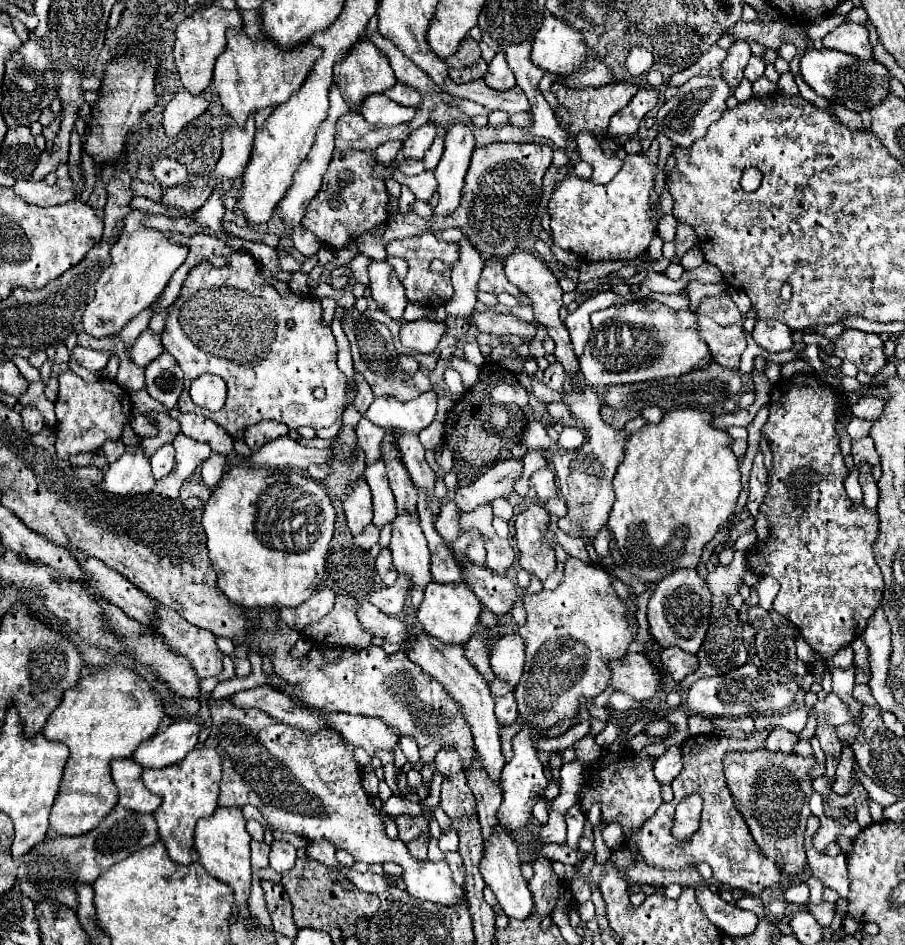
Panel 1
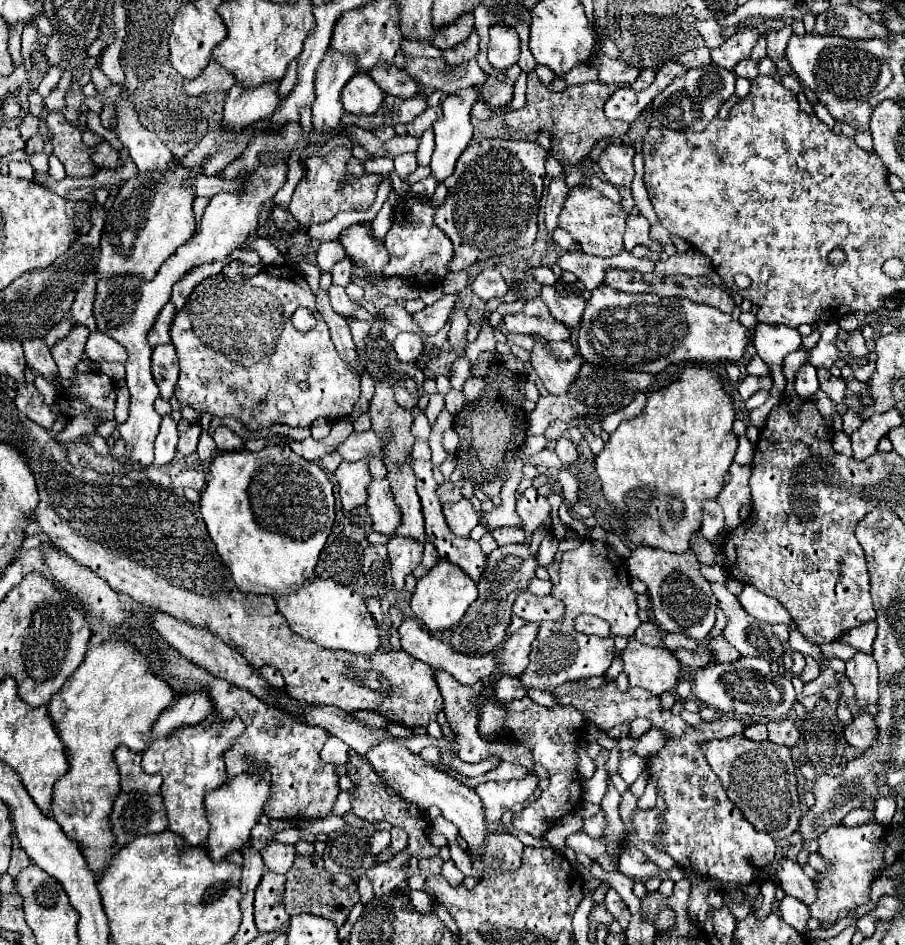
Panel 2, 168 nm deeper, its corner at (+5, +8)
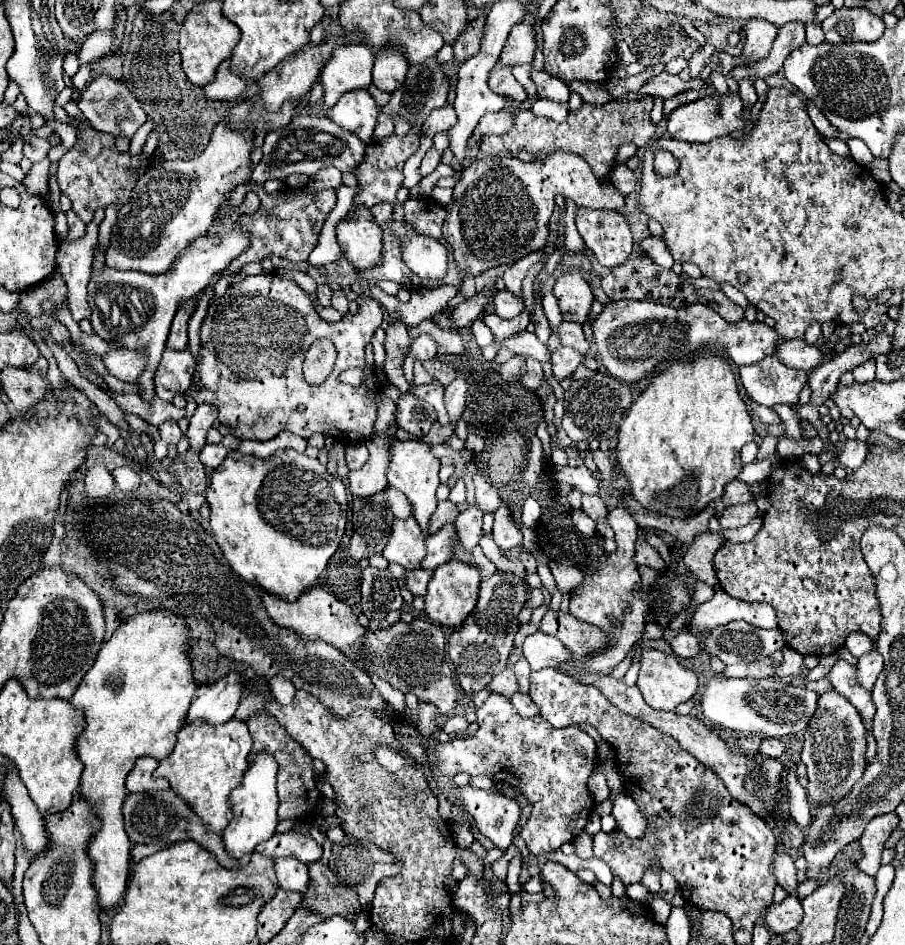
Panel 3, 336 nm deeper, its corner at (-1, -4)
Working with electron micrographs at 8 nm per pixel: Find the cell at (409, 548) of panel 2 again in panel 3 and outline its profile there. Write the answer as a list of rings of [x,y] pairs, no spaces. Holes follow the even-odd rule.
[[[446,523],[438,533],[426,537],[428,555],[426,555],[426,561],[422,561],[422,567],[436,567],[450,561],[454,557],[454,551],[452,551],[454,541],[458,541],[454,523]]]

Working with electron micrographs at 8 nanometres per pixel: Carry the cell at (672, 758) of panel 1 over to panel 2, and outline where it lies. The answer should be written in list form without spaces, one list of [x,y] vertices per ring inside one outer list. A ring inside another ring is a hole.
[[[650,777],[644,795],[638,799],[638,807],[640,809],[650,809],[654,805],[656,805],[656,777]]]

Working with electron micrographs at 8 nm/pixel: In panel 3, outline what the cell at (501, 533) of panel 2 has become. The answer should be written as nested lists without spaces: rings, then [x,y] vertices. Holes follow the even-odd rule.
[[[502,501],[498,511],[494,513],[492,537],[502,551],[508,551],[522,543],[522,531],[516,527],[516,521],[510,517],[510,505],[506,501]]]

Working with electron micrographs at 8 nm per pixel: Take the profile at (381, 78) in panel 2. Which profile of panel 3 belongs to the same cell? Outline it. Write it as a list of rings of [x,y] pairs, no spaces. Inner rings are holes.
[[[384,45],[384,49],[376,57],[372,79],[378,89],[392,93],[404,83],[406,71],[408,61],[404,51],[398,45]]]

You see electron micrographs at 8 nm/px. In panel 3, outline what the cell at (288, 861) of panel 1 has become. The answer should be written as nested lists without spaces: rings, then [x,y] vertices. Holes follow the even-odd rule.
[[[276,859],[276,875],[278,875],[278,885],[284,891],[298,891],[304,893],[308,887],[308,867],[300,863],[298,859]]]

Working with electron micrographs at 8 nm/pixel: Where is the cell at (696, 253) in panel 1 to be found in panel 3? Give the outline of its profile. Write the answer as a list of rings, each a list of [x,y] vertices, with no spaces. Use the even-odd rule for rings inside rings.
[[[648,237],[648,239],[644,239],[640,245],[642,245],[644,253],[646,253],[656,265],[660,265],[660,267],[664,267],[664,269],[672,269],[674,259],[672,259],[672,253],[670,253],[670,249],[666,247],[666,243],[664,243],[662,237]]]

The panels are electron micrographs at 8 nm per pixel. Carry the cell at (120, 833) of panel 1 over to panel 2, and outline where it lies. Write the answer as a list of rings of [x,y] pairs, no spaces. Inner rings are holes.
[[[120,793],[110,813],[116,845],[124,847],[140,835],[162,833],[168,827],[162,797],[148,793]]]

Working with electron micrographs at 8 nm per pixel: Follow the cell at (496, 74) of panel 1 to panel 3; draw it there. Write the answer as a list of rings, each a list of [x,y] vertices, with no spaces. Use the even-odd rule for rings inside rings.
[[[526,13],[524,19],[512,27],[506,47],[502,51],[500,63],[512,65],[512,67],[522,63],[532,63],[534,49],[536,49],[534,23],[536,23],[536,17],[532,13]]]

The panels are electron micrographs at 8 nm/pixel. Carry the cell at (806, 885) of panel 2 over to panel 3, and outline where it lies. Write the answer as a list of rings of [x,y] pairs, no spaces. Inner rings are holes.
[[[774,853],[772,855],[772,865],[774,865],[774,877],[776,877],[778,885],[782,885],[784,891],[788,895],[792,895],[796,885],[798,885],[798,881],[796,881],[796,867],[794,867],[792,857]]]

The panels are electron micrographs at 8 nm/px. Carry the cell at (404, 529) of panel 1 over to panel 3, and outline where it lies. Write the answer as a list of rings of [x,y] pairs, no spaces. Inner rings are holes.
[[[394,441],[392,451],[390,451],[390,469],[388,469],[388,485],[402,491],[410,501],[414,509],[414,519],[426,533],[426,525],[430,521],[430,515],[436,509],[436,489],[440,485],[438,471],[440,471],[440,461],[438,457],[432,455],[430,443],[424,441]]]

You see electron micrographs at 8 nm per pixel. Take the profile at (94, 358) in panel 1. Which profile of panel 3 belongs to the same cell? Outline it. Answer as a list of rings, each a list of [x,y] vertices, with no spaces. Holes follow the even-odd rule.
[[[118,349],[118,351],[106,353],[104,365],[108,367],[108,371],[114,377],[118,377],[120,381],[128,381],[128,383],[138,383],[138,377],[148,369],[146,353],[128,351],[128,349]]]

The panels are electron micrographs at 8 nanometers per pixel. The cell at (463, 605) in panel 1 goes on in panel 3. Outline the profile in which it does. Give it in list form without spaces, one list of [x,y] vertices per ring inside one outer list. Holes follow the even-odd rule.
[[[450,559],[448,563],[434,569],[432,579],[428,583],[424,611],[428,613],[428,617],[436,625],[458,629],[464,623],[464,619],[470,615],[470,611],[476,607],[478,587],[480,587],[480,571],[478,571],[478,567],[470,565],[470,563],[464,563],[464,561],[458,561],[458,559]]]

